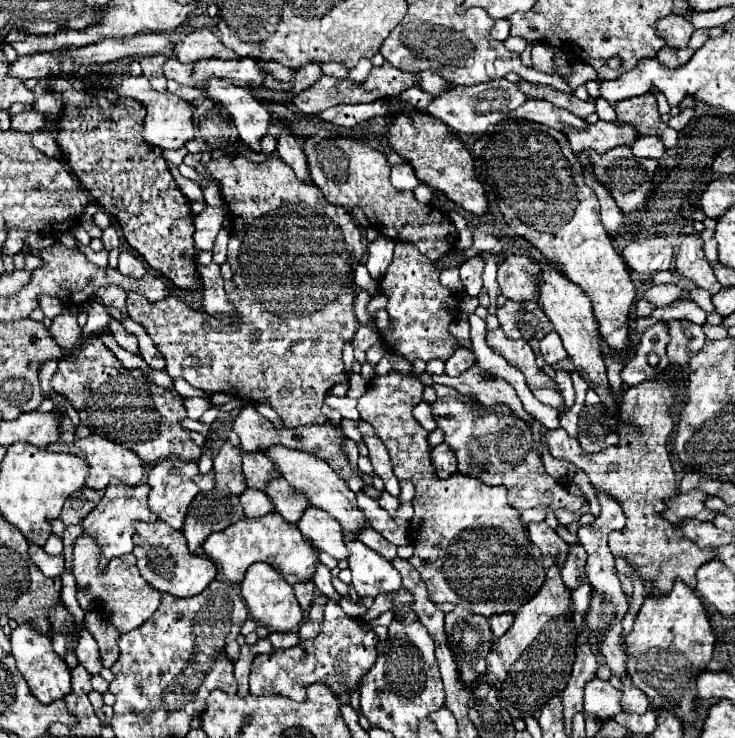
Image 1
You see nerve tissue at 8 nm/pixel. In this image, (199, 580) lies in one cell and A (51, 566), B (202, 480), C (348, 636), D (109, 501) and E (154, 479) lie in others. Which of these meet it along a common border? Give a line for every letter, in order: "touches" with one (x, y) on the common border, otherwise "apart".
A: apart
B: apart
C: apart
D: touches (135, 529)
E: touches (169, 525)

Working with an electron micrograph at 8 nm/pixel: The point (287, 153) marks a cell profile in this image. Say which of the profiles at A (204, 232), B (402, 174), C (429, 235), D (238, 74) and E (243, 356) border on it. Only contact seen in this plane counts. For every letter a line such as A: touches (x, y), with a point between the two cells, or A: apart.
A: apart
B: apart
C: touches (307, 162)
D: apart
E: touches (292, 171)

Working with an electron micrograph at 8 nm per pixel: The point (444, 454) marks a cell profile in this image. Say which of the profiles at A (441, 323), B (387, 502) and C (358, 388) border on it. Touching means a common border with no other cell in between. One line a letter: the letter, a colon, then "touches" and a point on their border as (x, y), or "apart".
A: apart
B: apart
C: apart

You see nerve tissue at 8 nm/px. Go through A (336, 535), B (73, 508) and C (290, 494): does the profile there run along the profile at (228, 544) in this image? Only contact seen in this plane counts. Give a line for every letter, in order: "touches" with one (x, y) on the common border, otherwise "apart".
A: touches (307, 538)
B: apart
C: touches (284, 519)

